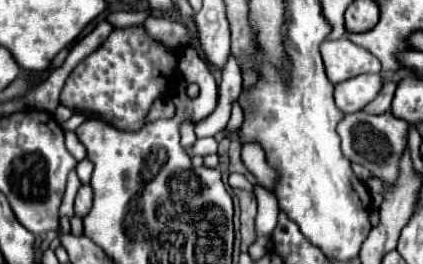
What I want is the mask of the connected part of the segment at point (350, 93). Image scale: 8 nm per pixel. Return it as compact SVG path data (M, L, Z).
M354 76L354 80L344 80L342 84L334 86L334 102L346 114L358 112L370 100L374 100L380 86L380 76Z

